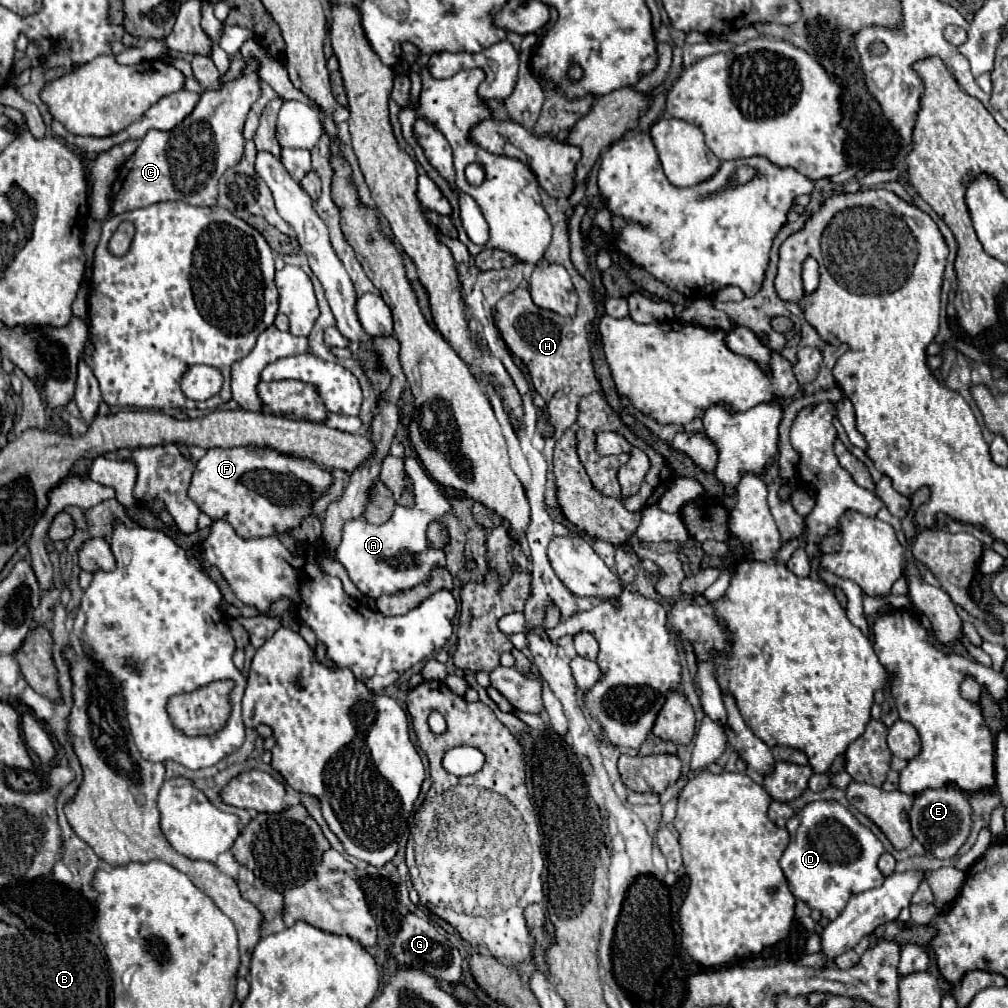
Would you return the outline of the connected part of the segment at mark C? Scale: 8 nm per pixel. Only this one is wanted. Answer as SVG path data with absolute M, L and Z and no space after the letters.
M250 57L246 67L242 69L238 79L222 83L218 89L208 89L200 95L194 111L172 131L156 131L150 129L146 137L140 141L140 147L130 155L130 159L122 165L118 179L112 185L112 213L134 211L140 207L148 207L160 201L184 201L188 205L214 205L216 203L216 187L222 173L234 167L244 153L244 119L252 107L252 103L260 97L260 63L256 57Z

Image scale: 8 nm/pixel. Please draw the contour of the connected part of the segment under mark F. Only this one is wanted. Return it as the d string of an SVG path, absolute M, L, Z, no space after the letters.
M270 447L208 449L194 469L188 497L210 519L224 519L240 537L258 539L298 527L312 513L314 501L326 495L332 481L332 473L316 461L286 455Z

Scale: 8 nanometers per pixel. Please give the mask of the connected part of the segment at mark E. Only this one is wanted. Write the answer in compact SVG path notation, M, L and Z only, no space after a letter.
M952 785L940 789L924 789L914 797L914 803L908 811L910 829L914 839L936 859L952 859L960 847L966 843L972 829L972 807L968 797Z

